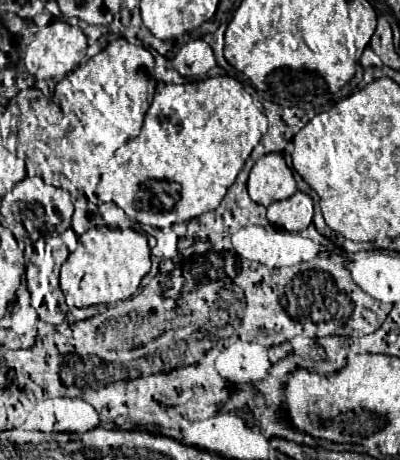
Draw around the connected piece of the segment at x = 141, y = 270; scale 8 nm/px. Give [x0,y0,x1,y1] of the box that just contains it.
[61,227,151,309]

